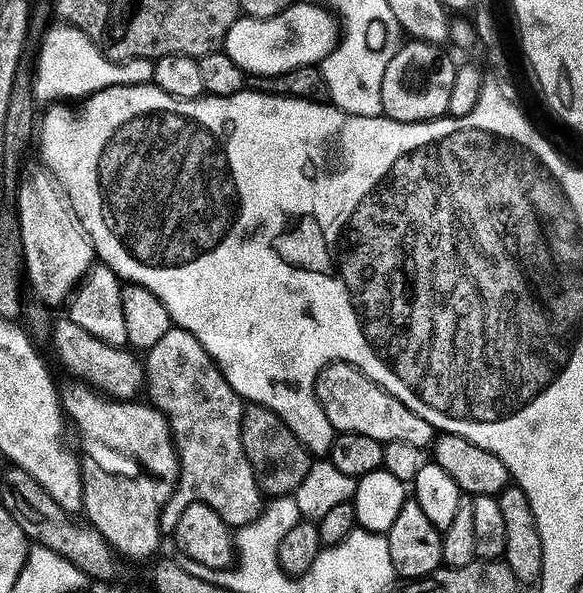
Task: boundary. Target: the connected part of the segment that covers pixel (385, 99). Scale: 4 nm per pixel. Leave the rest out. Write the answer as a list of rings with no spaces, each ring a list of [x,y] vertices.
[[[410,40],[403,44],[392,56],[392,64],[388,64],[388,72],[384,72],[382,85],[382,113],[397,122],[435,122],[437,118],[449,115],[448,100],[452,100],[452,84],[456,84],[456,62],[446,55],[447,51],[430,42]]]

